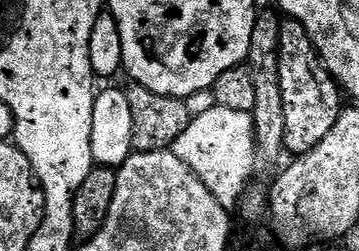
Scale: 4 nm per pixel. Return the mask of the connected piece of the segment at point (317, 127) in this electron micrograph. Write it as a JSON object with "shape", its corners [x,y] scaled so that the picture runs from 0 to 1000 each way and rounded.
{"shape":[[[802,72],[783,80],[777,120],[777,343],[788,359],[788,470],[794,474],[794,586],[805,614],[864,606],[911,534],[922,534],[922,502],[950,462],[955,410],[950,414],[953,355],[916,283],[905,271],[905,243],[883,207],[880,183],[866,167],[855,120],[827,80]]]}

